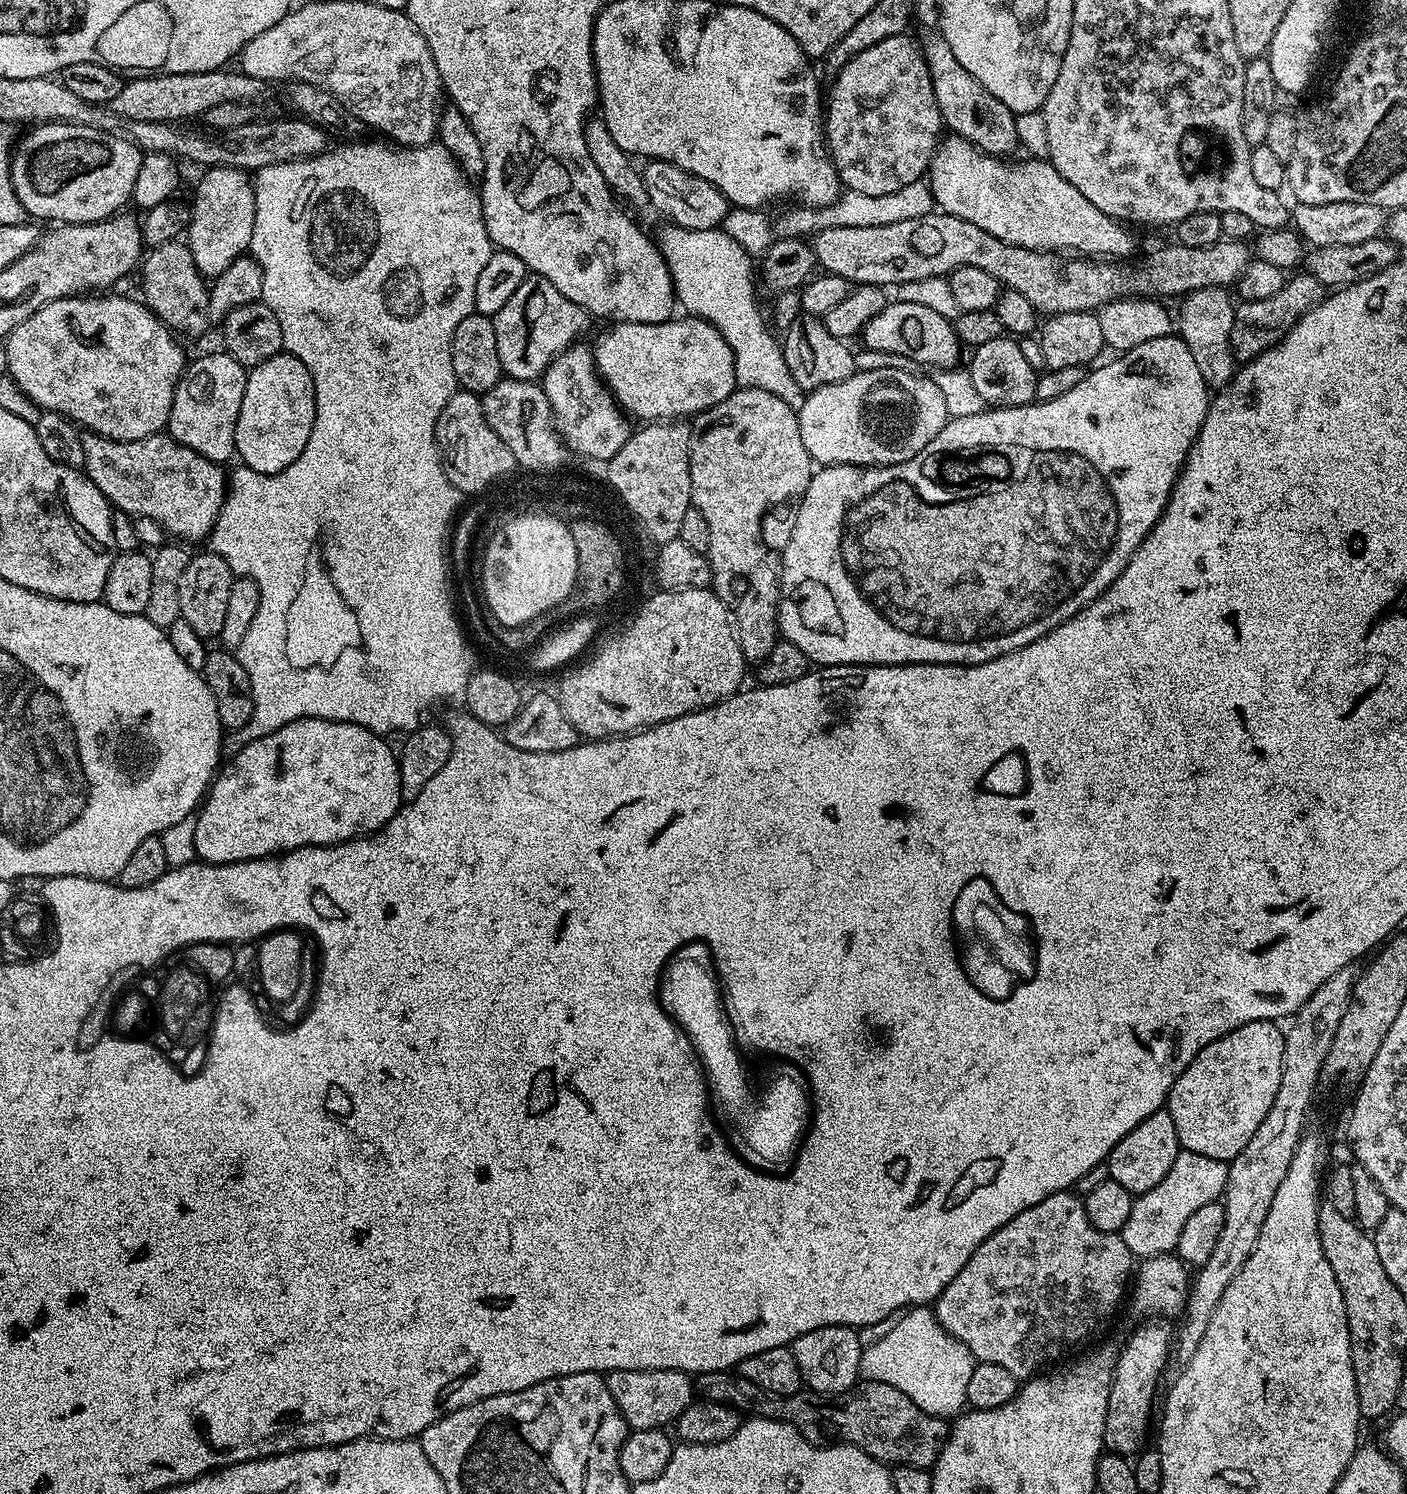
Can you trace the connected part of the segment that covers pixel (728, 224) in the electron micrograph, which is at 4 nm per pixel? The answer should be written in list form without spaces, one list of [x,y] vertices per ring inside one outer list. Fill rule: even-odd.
[[[915,180],[908,186],[896,190],[894,194],[868,195],[846,190],[841,193],[838,200],[826,207],[796,206],[792,212],[784,213],[777,220],[774,226],[776,233],[771,222],[764,216],[765,213],[761,209],[753,208],[733,207],[729,209],[722,228],[742,245],[749,255],[758,256],[767,251],[776,234],[779,237],[804,238],[821,232],[822,229],[834,229],[840,226],[886,226],[893,222],[904,222],[909,218],[925,216],[933,210],[932,189],[927,181]]]

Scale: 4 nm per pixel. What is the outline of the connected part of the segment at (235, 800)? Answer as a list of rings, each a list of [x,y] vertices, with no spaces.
[[[306,718],[290,722],[270,734],[257,740],[251,740],[243,745],[240,752],[232,761],[225,763],[213,779],[198,811],[195,813],[196,826],[194,832],[194,846],[197,857],[205,864],[233,864],[243,860],[262,860],[269,856],[292,852],[295,848],[313,848],[323,844],[341,844],[347,840],[354,840],[358,836],[367,836],[377,832],[400,807],[400,762],[394,748],[387,744],[385,737],[379,732],[371,732],[357,724],[350,722],[334,722],[322,718]]]

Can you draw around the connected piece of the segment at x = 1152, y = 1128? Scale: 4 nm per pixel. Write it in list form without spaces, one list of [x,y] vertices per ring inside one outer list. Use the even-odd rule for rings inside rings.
[[[1167,1110],[1155,1112],[1150,1114],[1150,1118],[1138,1122],[1138,1126],[1134,1126],[1134,1130],[1130,1130],[1130,1134],[1126,1134],[1118,1146],[1114,1146],[1106,1161],[1107,1175],[1118,1182],[1118,1186],[1126,1186],[1126,1190],[1133,1194],[1154,1190],[1154,1186],[1158,1186],[1158,1182],[1170,1174],[1170,1166],[1174,1166],[1174,1158],[1178,1158],[1181,1150],[1178,1130],[1174,1130],[1174,1118],[1170,1118]]]

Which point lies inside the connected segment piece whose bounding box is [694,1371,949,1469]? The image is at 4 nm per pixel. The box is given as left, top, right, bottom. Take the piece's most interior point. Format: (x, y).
(882, 1421)

